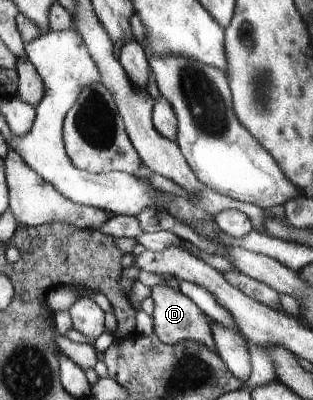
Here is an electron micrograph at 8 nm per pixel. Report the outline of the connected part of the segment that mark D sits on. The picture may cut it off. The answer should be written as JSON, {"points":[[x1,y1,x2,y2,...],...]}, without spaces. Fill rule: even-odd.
{"points":[[156,284,151,288,150,292,150,296,154,301,152,317,155,335,161,341,173,345,181,340,189,340,206,345,208,348,216,351,212,329,210,327,211,321,192,299,189,299,181,290,175,290,175,288,167,284]]}

